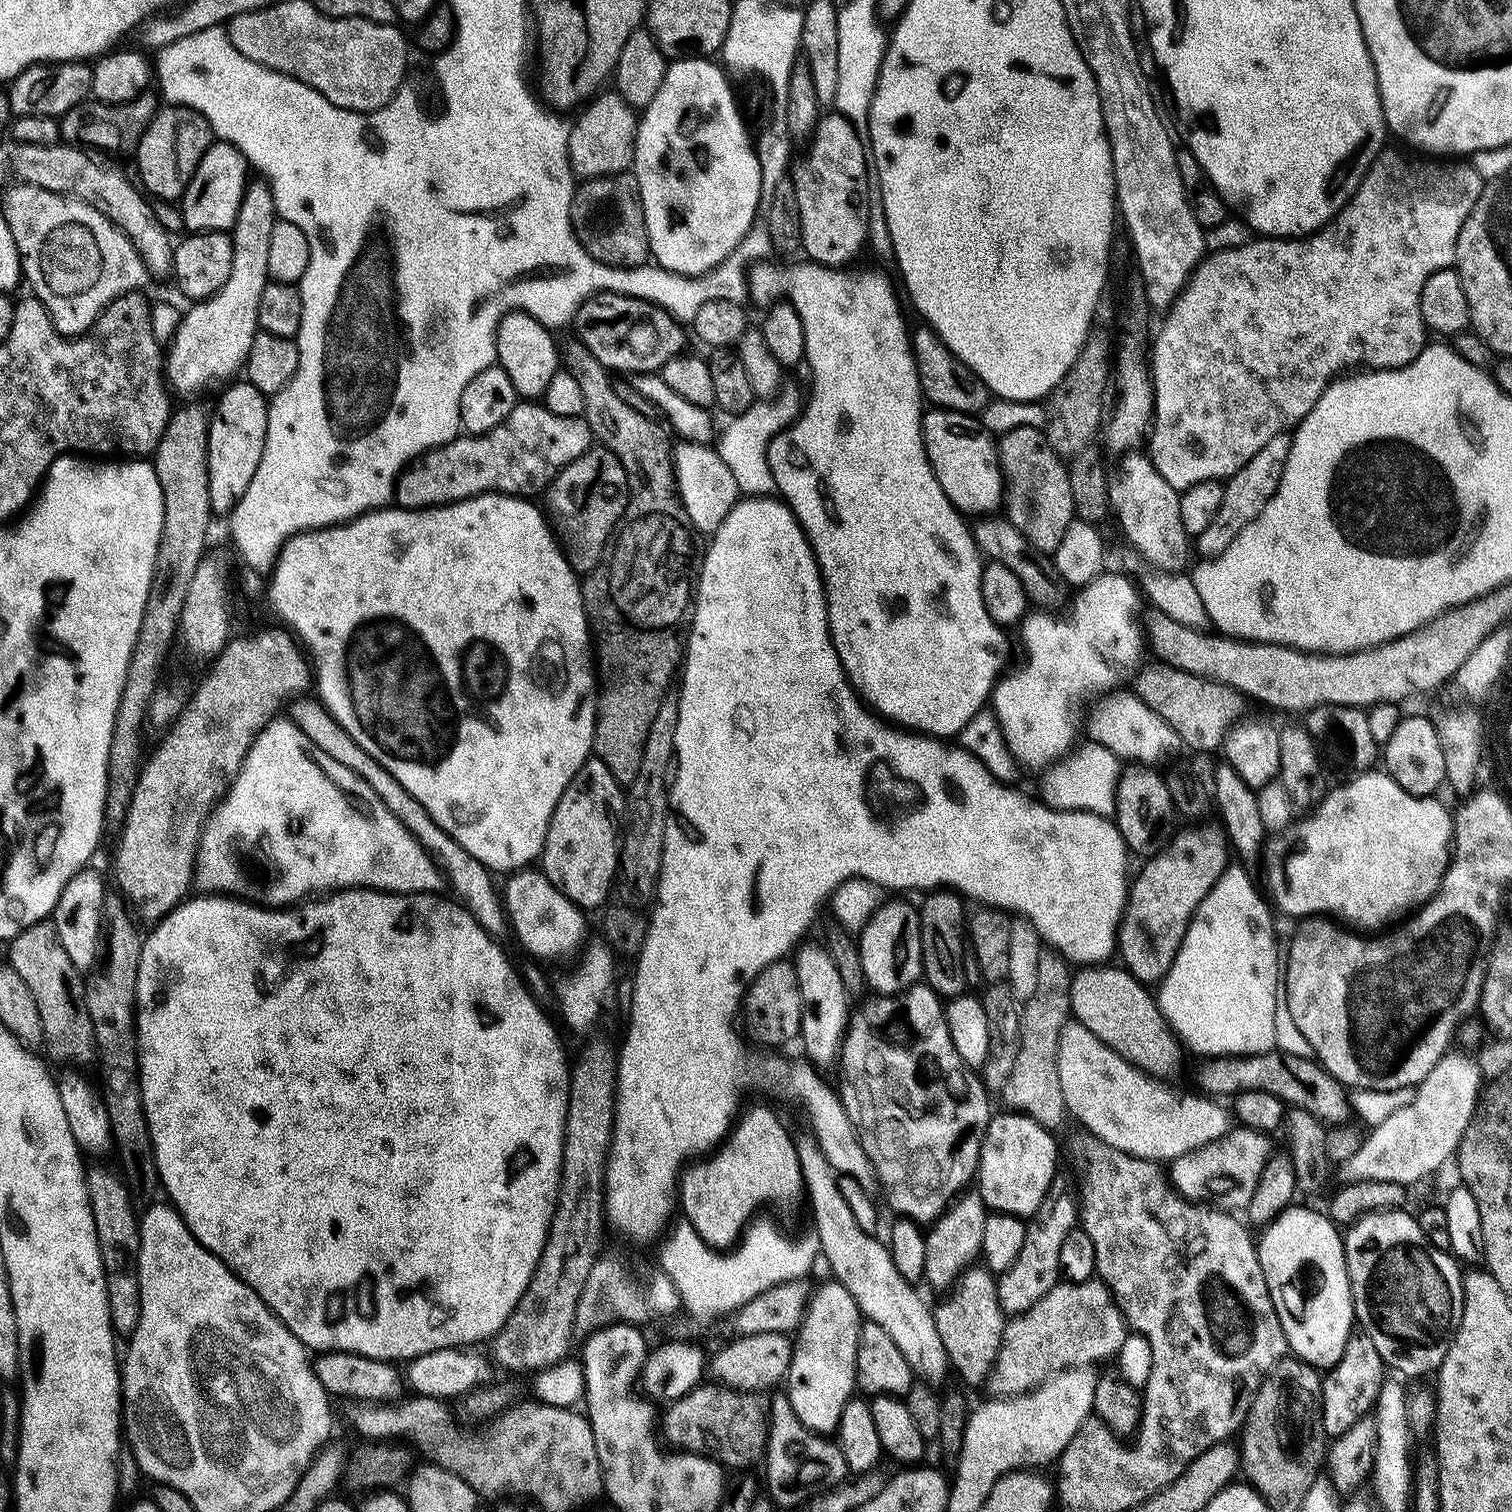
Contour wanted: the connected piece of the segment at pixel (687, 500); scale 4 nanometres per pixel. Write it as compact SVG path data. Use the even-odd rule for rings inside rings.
M687 442L675 445L672 465L676 468L676 491L680 493L680 501L684 504L686 514L690 514L690 522L696 527L697 533L717 532L726 514L730 514L730 510L742 496L740 484L734 482L734 474L730 474L730 466L722 462L715 447Z

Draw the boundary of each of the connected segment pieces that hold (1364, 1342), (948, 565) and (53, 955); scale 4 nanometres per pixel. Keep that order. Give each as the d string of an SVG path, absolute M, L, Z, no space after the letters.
M1353 1330L1342 1350L1342 1358L1338 1358L1335 1366L1323 1373L1322 1379L1322 1403L1319 1405L1320 1427L1325 1437L1335 1438L1344 1434L1350 1426L1354 1426L1375 1409L1380 1387L1386 1379L1386 1365L1367 1334Z
M771 260L757 261L753 263L747 272L748 276L748 293L749 299L761 308L771 307L777 303L781 298L788 300L794 299L796 306L796 313L802 318L802 330L804 331L804 360L808 368L812 371L812 397L807 397L806 403L803 405L799 417L792 421L787 428L781 430L776 437L770 442L768 447L768 461L770 462L770 474L774 474L774 482L776 483L776 492L779 499L787 504L789 510L796 515L796 521L804 529L804 536L808 540L808 544L812 547L812 553L816 555L816 565L820 568L820 577L824 580L824 597L826 598L826 606L828 607L828 629L832 635L834 642L834 650L838 654L838 658L842 662L844 671L848 674L848 681L852 687L856 689L861 700L875 715L883 718L885 721L891 722L893 725L899 726L909 732L923 734L925 736L934 736L937 738L952 738L960 733L966 726L966 722L970 722L970 718L974 718L974 714L981 711L985 707L986 701L991 697L992 689L997 684L997 681L1005 671L1006 665L1004 663L1008 660L1008 640L1004 637L1005 629L990 618L988 608L984 604L984 583L982 582L982 574L984 569L982 567L982 553L976 546L976 541L972 539L972 533L969 525L964 525L965 517L959 510L950 502L950 498L946 498L946 494L942 490L942 486L938 486L938 478L934 478L934 470L930 466L930 462L926 458L926 450L924 449L924 435L920 429L920 422L924 418L926 411L926 401L920 391L920 379L918 378L918 370L914 362L914 354L912 353L912 338L910 335L910 324L904 321L904 312L900 309L900 300L896 297L896 288L883 276L880 272L848 272L852 270L845 270L844 268L827 268L824 264L815 262L803 262L804 264L796 264L792 266L778 266Z
M51 922L32 924L22 930L7 945L7 963L18 972L22 982L34 996L35 1005L41 1014L43 1043L48 1052L60 1060L69 1060L69 1065L84 1066L97 1059L96 1035L90 1022L90 1014L84 1005L85 981L77 972L74 962L70 962L62 942L58 942L56 927Z

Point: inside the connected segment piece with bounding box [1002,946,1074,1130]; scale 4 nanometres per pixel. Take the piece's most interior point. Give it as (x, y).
(1033, 1090)

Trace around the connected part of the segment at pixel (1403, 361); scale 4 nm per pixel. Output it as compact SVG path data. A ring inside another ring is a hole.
M1381 151L1377 155L1376 161L1369 166L1368 173L1360 179L1354 195L1320 231L1303 238L1253 238L1237 248L1208 252L1193 270L1188 285L1177 294L1172 307L1163 313L1160 333L1157 334L1156 341L1153 339L1150 344L1153 410L1146 452L1158 474L1162 474L1162 478L1166 478L1170 486L1183 490L1194 486L1194 482L1228 480L1236 471L1242 470L1270 438L1295 429L1306 418L1306 414L1314 410L1329 382L1349 370L1405 368L1426 347L1426 329L1420 309L1422 286L1426 286L1426 278L1430 274L1455 265L1458 234L1474 202L1478 202L1482 177L1468 162L1441 162L1436 158L1415 160L1412 156L1388 151Z

